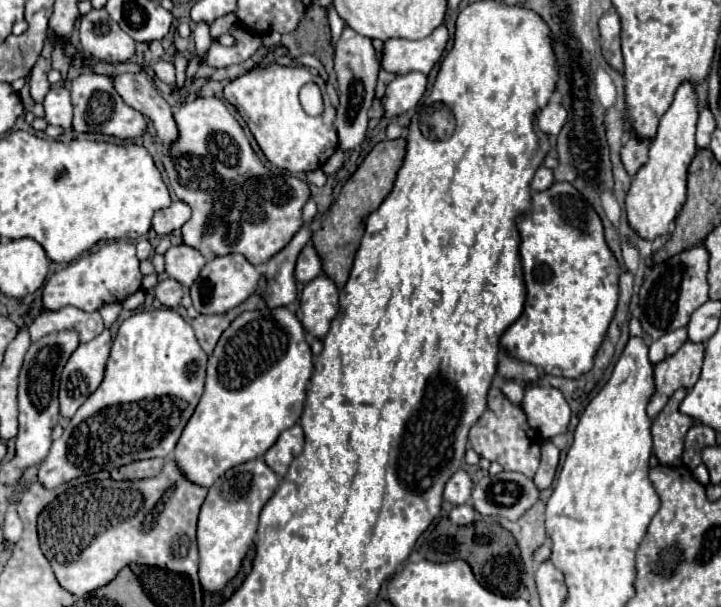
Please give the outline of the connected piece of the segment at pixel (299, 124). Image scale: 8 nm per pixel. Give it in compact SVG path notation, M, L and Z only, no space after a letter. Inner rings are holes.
M271 65L267 69L251 69L249 73L229 81L225 85L223 97L241 113L269 163L289 173L307 173L321 169L337 149L337 135L333 125L335 107L331 105L329 95L323 89L325 81L303 65L295 67ZM309 81L321 87L325 99L325 109L319 117L307 115L299 103L299 89Z

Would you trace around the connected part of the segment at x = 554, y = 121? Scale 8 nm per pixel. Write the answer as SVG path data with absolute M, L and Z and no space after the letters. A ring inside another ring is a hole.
M547 103L547 107L541 109L541 113L537 117L539 129L549 135L557 135L561 131L561 127L565 125L565 121L567 121L567 111L559 103Z

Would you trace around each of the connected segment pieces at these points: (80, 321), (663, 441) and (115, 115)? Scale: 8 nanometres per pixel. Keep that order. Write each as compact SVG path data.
M63 307L59 311L41 311L41 315L29 325L31 341L39 341L43 335L55 331L75 331L81 343L91 341L103 331L103 319L99 311L87 313L77 307Z
M679 389L673 393L665 409L653 419L651 435L653 435L653 453L659 459L661 465L677 467L681 465L681 453L683 453L683 437L687 429L693 425L691 417L679 413L679 403L685 397L685 389Z
M87 71L87 73L81 73L79 77L75 77L71 81L71 103L75 107L73 111L73 131L79 131L79 133L103 133L103 135L111 135L111 137L117 137L117 139L137 139L145 133L147 129L147 119L143 113L135 111L133 107L129 107L113 89L113 83L107 75L97 75L93 71Z

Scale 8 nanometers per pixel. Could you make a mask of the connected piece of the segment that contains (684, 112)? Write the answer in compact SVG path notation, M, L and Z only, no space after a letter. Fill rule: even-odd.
M683 83L671 107L661 117L655 139L649 141L649 161L633 177L631 189L625 197L625 211L629 227L647 241L663 237L673 227L675 217L679 215L685 203L685 183L687 167L697 153L695 147L695 125L697 125L697 97L691 83Z

